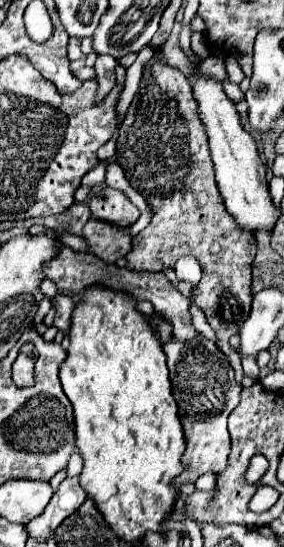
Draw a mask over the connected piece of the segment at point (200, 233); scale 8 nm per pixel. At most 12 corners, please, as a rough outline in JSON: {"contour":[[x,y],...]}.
{"contour":[[157,58],[115,158],[153,210],[127,268],[195,256],[215,334],[251,310],[255,236],[225,210],[191,84]]}

